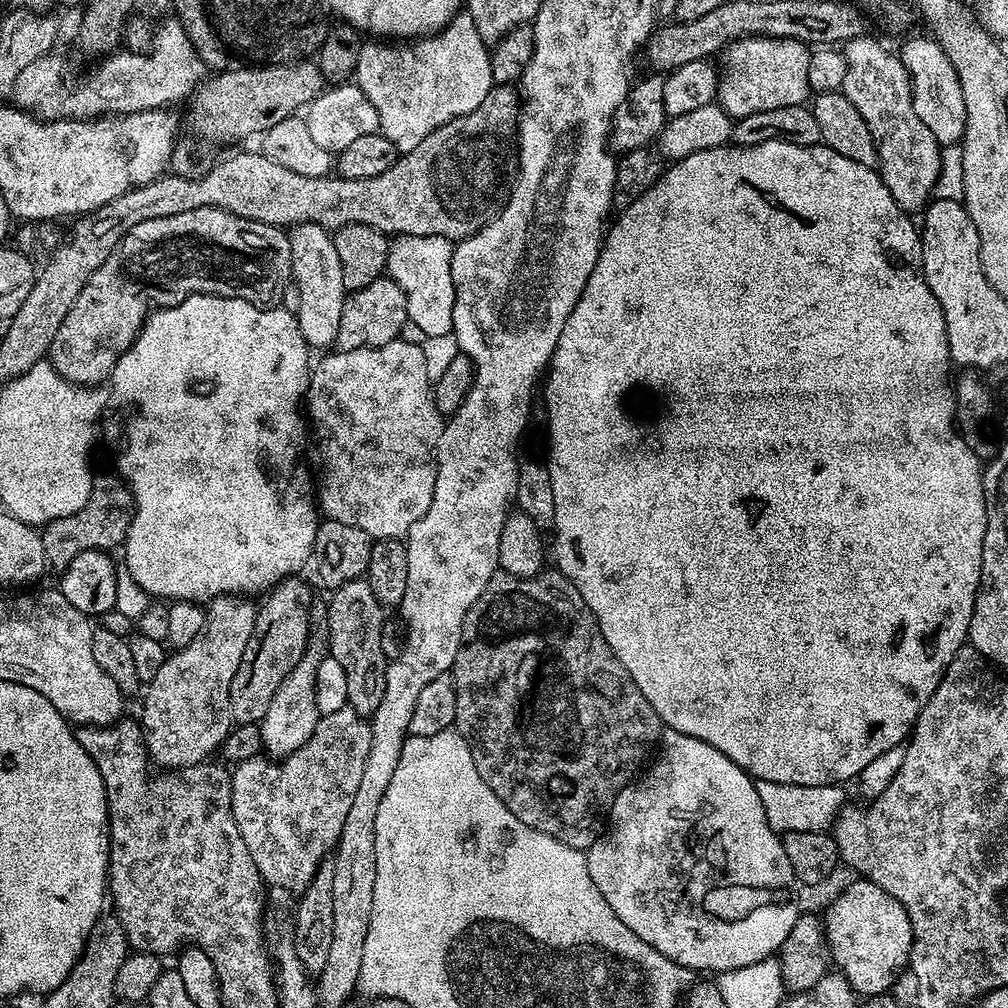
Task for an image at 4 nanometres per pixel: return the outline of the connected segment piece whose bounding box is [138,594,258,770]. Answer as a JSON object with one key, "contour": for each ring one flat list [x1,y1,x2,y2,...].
{"contour":[[243,595,218,596,207,605,204,625,184,648,177,648,162,662,158,674,143,689,144,709,138,715,144,731,148,758,160,770,189,768,205,763,234,727,230,682,238,674,246,642,254,630,257,605]]}

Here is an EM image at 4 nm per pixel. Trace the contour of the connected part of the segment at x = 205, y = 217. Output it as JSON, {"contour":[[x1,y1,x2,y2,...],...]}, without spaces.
{"contour":[[221,208,186,210,186,214,174,214,170,218,150,218,150,222,138,222,138,226,134,226,120,239,118,246,110,254,110,258,106,258,106,262,102,262,102,266,98,266,98,270,94,270,94,274,88,279,86,286,82,286,82,294,78,294,74,306,70,306,66,318,62,318,62,326,58,326,58,334,54,338,50,349,50,363,65,379,71,380,73,384,87,386,103,385,111,377,118,358,134,343,136,335,144,328,145,320,153,312,174,306,178,302,185,300,188,296,242,298,251,304,272,306,279,301,280,296,283,294,283,288,291,280,291,242,289,240,289,233,283,227,267,224,266,222,254,222,250,218,238,218,238,214,230,214]]}

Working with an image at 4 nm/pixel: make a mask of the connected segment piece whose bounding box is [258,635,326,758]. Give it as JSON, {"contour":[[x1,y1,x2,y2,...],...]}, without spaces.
{"contour":[[313,635,308,642,308,649,302,654,298,666,290,670,290,674,278,686,278,691,270,702,270,710,266,710,264,719,259,721,260,738,263,751,272,758,289,756,298,750,314,734,314,726,318,726,321,714,316,705,316,671,318,662,326,655,326,640,323,635]]}

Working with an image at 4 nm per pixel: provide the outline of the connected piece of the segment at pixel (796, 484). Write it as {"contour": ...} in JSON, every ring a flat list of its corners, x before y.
{"contour":[[775,140,775,141,774,141,774,142,762,142,762,143,761,143,761,144,755,144,755,145,754,145,754,146,742,146,742,145,741,145,741,144,734,144,734,143,729,143,729,144,728,144,728,145,727,145,727,146,725,146,725,147,722,147,722,148,711,148,711,149,710,149,710,150,698,150,698,151,697,151,697,152,695,152,695,153,694,153,694,154,690,154,690,155,689,155,689,156,687,156,687,157,686,157,686,158,682,158,682,159,681,159,681,160,677,160,677,161,675,161,675,162,672,162,672,163,669,163,669,164,668,164,668,165,667,165,667,167,665,167,665,168,664,168,664,169,663,169,663,171,661,171,661,174,660,174,660,177,658,177,658,178,657,178,657,180,655,180,655,181,654,181,654,182,653,182,653,183,652,183,652,184,651,184,651,185,650,185,650,186,649,186,649,188,647,188,647,190,645,190,645,191,644,191,644,193,642,193,642,195,640,195,640,196,639,196,639,197,638,197,638,199,637,199,637,200,635,200,635,201,634,201,634,202,630,202,630,203,629,203,629,204,628,204,628,205,627,205,627,206,625,206,625,208,623,208,623,210,622,210,622,211,621,211,621,212,620,212,620,213,619,213,619,215,617,215,617,216,620,216,620,217,618,217,618,218,617,218,617,220,616,220,616,217,615,217,615,219,613,219,613,220,612,220,612,221,611,221,611,224,610,224,610,227,609,227,609,228,608,228,608,229,607,229,607,232,606,232,606,235,605,235,605,237,604,237,604,245,602,245,602,246,601,246,601,247,600,247,600,253,599,253,599,254,598,254,598,262,597,262,597,263,596,263,596,265,595,265,595,266,594,266,594,270,593,270,593,271,592,271,592,273,591,273,591,274,590,274,590,278,589,278,589,279,588,279,588,281,587,281,587,282,586,282,586,286,585,286,585,287,584,287,584,289,583,289,583,290,582,290,582,294,581,294,581,295,580,295,580,300,579,300,579,301,578,301,578,302,577,302,577,304,575,304,575,306,573,306,573,307,572,307,572,316,571,316,571,317,570,317,570,318,566,318,566,326,565,326,565,327,564,327,564,333,562,333,562,335,560,335,560,336,559,336,559,337,558,337,558,346,557,346,557,347,556,347,556,354,555,354,555,357,554,357,554,362,553,362,553,363,551,363,551,364,549,364,549,365,548,365,548,367,547,367,547,369,546,369,546,381,547,381,547,380,548,380,548,460,547,460,547,459,546,459,546,467,547,467,547,470,548,470,548,473,549,473,549,474,550,474,550,486,551,486,551,487,552,487,552,488,553,488,553,490,554,490,554,514,555,514,555,515,556,515,556,523,555,523,555,525,554,525,554,533,555,533,555,532,556,532,556,564,555,564,555,567,556,567,556,568,557,568,557,569,558,569,558,571,560,571,560,572,561,572,561,574,563,574,563,576,564,576,564,577,565,577,565,578,566,578,566,579,568,579,568,580,569,580,569,582,571,582,571,584,572,584,572,585,573,585,573,586,575,586,575,587,576,587,576,589,577,589,577,590,578,590,578,594,582,594,582,598,583,598,583,599,584,599,584,601,585,601,585,602,586,602,586,606,587,606,587,607,588,607,588,609,590,609,590,611,592,611,592,613,593,613,593,614,594,614,594,618,595,618,595,619,596,619,596,621,597,621,597,622,598,622,598,626,599,626,599,627,600,627,600,629,601,629,601,630,602,630,602,638,606,638,606,642,607,642,607,643,608,643,608,645,609,645,609,646,610,646,610,650,614,650,614,654,615,654,615,655,616,655,616,657,617,657,617,658,618,658,618,662,622,662,622,666,626,666,626,674,630,674,630,678,634,678,634,686,638,686,638,690,642,690,642,698,646,698,646,702,650,702,650,706,651,706,651,707,652,707,652,708,653,708,653,709,654,709,654,711,656,711,656,713,657,713,657,714,658,714,658,718,659,718,659,719,660,719,660,723,661,723,661,725,663,725,663,727,664,727,664,728,665,728,665,729,668,729,668,730,671,730,671,731,673,731,673,732,681,732,681,733,682,733,682,734,686,734,686,735,687,735,687,736,689,736,689,737,690,737,690,738,698,738,698,739,699,739,699,740,701,740,701,741,702,741,702,742,706,742,706,743,707,743,707,744,709,744,709,745,710,745,710,746,714,746,714,750,722,750,722,754,726,754,726,758,730,758,730,762,734,762,734,763,735,763,735,764,737,764,737,766,739,766,739,767,740,767,740,768,741,768,741,769,742,769,742,771,743,771,743,772,746,772,746,773,748,773,748,775,749,775,749,776,751,776,751,777,752,777,752,779,753,779,753,780,755,780,755,781,757,781,757,780,765,780,765,781,766,781,766,782,782,782,782,783,783,783,783,784,793,784,793,785,794,785,794,786,826,786,826,785,827,785,827,784,835,784,835,785,837,785,837,786,844,786,844,785,847,785,847,783,846,783,846,782,847,782,847,780,852,780,852,781,855,781,855,780,856,780,856,779,857,779,857,777,859,777,859,775,860,775,860,772,861,772,861,771,862,771,862,770,866,770,866,766,870,766,870,762,874,762,874,758,878,758,878,754,886,754,886,750,890,750,890,749,891,749,891,748,898,748,898,747,901,747,901,745,903,745,903,744,904,744,904,743,905,743,905,741,907,741,907,739,908,739,908,737,909,737,909,735,910,735,910,733,911,733,911,731,912,731,912,727,914,727,914,725,916,725,916,719,917,719,917,718,918,718,918,714,919,714,919,713,920,713,920,711,921,711,921,710,922,710,922,706,926,706,926,702,930,702,930,698,931,698,931,697,932,697,932,695,933,695,933,694,934,694,934,690,935,690,935,689,936,689,936,687,937,687,937,686,938,686,938,682,939,682,939,681,940,681,940,679,941,679,941,678,942,678,942,674,943,674,943,673,944,673,944,671,945,671,945,670,946,670,946,666,950,666,950,662,951,662,951,661,952,661,952,659,953,659,953,658,954,658,954,654,958,654,958,650,959,650,959,649,960,649,960,648,963,648,963,647,965,647,965,644,966,644,966,641,967,641,967,640,968,640,968,639,969,639,969,637,968,637,968,627,969,627,969,626,970,626,970,618,971,618,971,617,972,617,972,611,973,611,973,610,974,610,974,602,975,602,975,601,976,601,976,591,977,591,977,590,979,590,979,588,980,588,980,567,981,567,981,566,982,566,982,542,983,542,983,541,984,541,984,535,985,535,985,534,986,534,986,502,985,502,985,501,984,501,984,474,983,474,983,471,982,471,982,462,981,462,981,460,979,460,979,459,978,459,978,457,976,457,976,455,975,455,975,454,974,454,974,450,970,450,970,446,966,446,966,442,965,442,965,441,964,441,964,439,962,439,962,438,961,438,961,436,960,436,960,433,959,433,959,431,958,431,958,428,957,428,957,425,956,425,956,424,955,424,955,423,954,423,954,421,955,421,955,418,956,418,956,398,955,398,955,395,954,395,954,388,953,388,953,385,952,385,952,384,951,384,951,383,950,383,950,376,949,376,949,380,948,380,948,364,949,364,949,365,951,365,951,364,952,364,952,363,953,363,953,358,952,358,952,355,951,355,951,354,950,354,950,350,949,350,949,349,948,349,948,335,947,335,947,334,946,334,946,318,945,318,945,317,944,317,944,315,943,315,943,314,942,314,942,306,941,306,941,305,940,305,940,303,939,303,939,302,938,302,938,298,934,298,934,294,933,294,933,293,932,293,932,291,931,291,931,290,930,290,930,286,929,286,929,285,928,285,928,283,927,283,927,282,926,282,926,281,925,281,925,280,924,280,924,263,923,263,923,262,922,262,922,258,921,258,921,257,920,257,920,228,919,228,919,227,917,227,917,225,915,225,915,226,914,226,914,225,912,225,912,220,913,220,913,217,912,217,912,216,911,216,911,215,909,215,909,213,907,213,907,212,904,212,904,211,903,211,903,210,902,210,902,206,898,206,898,202,894,202,894,194,890,194,890,190,886,190,886,186,885,186,885,185,884,185,884,183,883,183,883,182,882,182,882,178,881,178,881,177,880,177,880,174,879,174,879,171,877,171,877,169,876,169,876,168,867,168,867,167,866,167,866,166,862,166,862,162,850,162,850,158,845,158,845,157,844,157,844,155,843,155,843,154,838,154,838,150,830,150,830,149,829,149,829,148,828,148,828,147,826,147,826,145,824,145,824,143,822,143,822,142,821,142,821,143,818,143,818,144,811,144,811,145,810,145,810,146,802,146,802,145,801,145,801,144,791,144,791,143,790,143,790,142,782,142,782,141,781,141,781,140]]}

